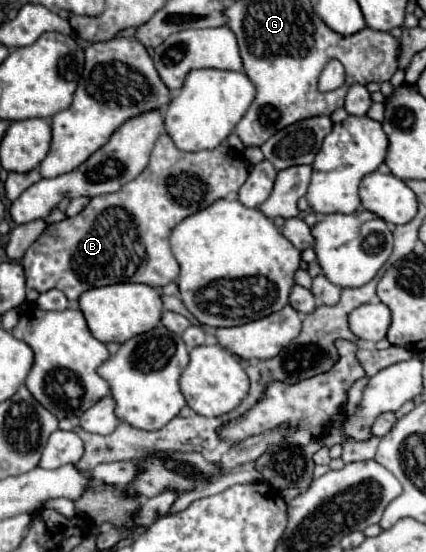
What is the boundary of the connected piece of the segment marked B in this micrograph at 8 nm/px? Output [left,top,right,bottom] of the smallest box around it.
[23,134,249,302]

